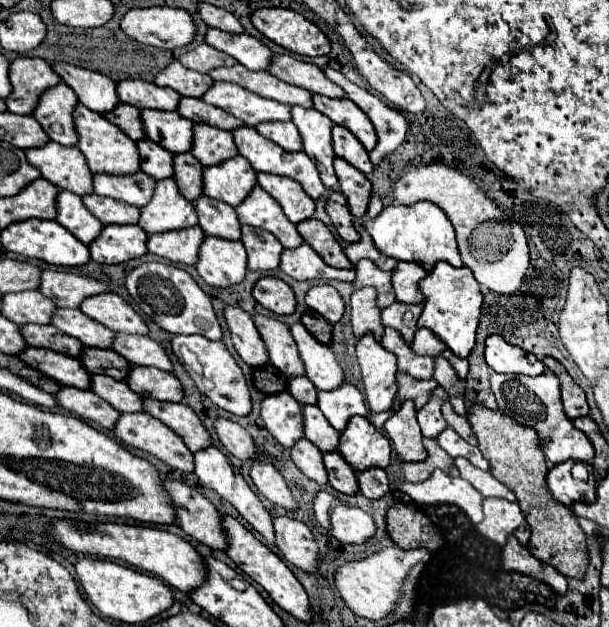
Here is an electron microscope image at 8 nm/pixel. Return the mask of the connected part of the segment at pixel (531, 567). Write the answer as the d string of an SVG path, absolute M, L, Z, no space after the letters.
M509 537L507 545L503 549L503 569L535 577L535 579L551 585L559 595L565 595L565 591L567 591L567 579L555 567L545 565L539 559L535 559L529 553L529 549L523 547L515 537Z

